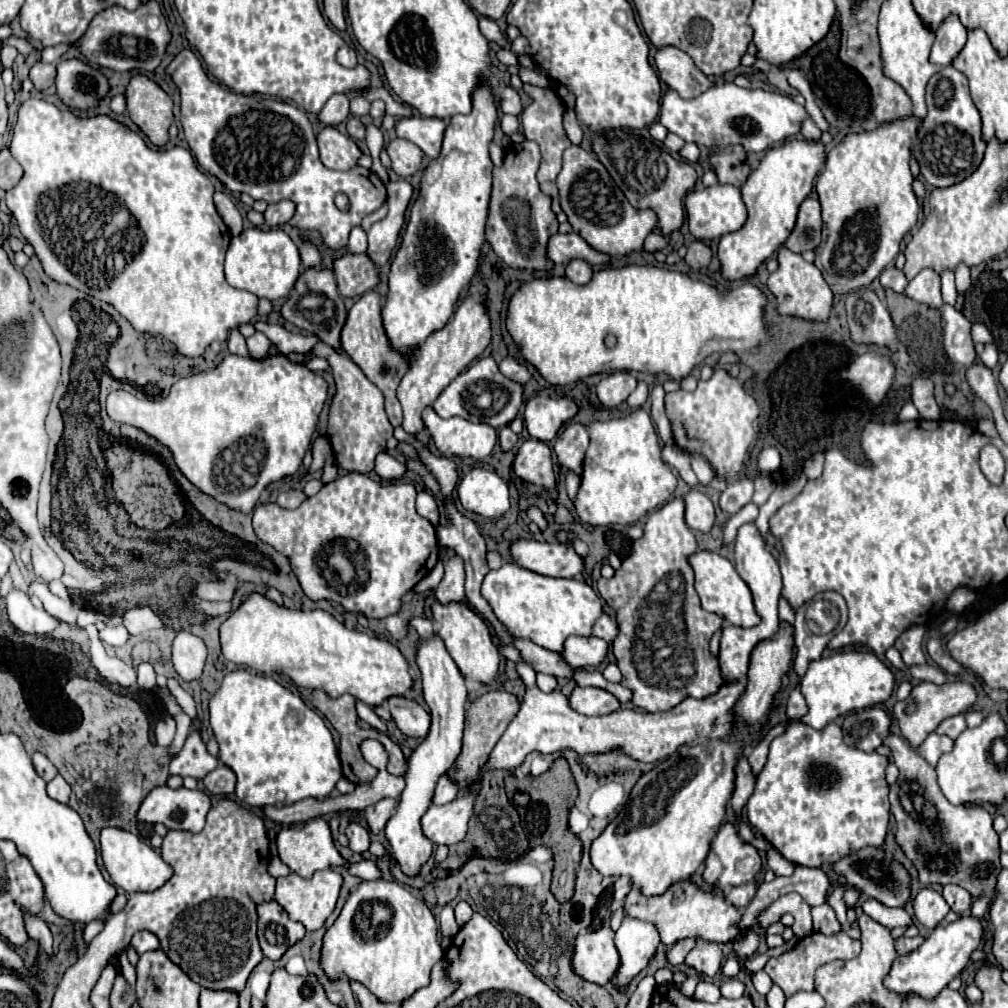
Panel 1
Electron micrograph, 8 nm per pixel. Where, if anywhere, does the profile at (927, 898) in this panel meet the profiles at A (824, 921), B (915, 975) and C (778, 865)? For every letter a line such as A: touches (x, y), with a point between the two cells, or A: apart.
A: apart
B: touches (935, 927)
C: apart

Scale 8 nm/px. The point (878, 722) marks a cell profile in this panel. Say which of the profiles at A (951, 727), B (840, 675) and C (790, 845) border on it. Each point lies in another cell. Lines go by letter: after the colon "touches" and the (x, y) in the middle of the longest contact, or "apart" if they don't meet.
A: apart
B: touches (857, 710)
C: touches (852, 745)

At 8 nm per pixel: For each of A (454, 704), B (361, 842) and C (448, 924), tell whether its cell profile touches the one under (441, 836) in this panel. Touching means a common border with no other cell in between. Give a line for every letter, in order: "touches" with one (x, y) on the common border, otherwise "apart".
A: touches (421, 828)
B: apart
C: apart

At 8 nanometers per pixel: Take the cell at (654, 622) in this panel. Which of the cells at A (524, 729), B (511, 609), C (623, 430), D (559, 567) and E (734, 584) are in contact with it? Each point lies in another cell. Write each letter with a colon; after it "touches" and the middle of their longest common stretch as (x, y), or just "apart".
A: touches (679, 702)
B: touches (601, 598)
C: touches (664, 503)
D: apart
E: touches (697, 592)

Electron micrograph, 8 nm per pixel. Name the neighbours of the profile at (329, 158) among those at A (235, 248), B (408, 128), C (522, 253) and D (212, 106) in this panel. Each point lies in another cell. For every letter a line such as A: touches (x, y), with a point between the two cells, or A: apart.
A: apart
B: apart
C: apart
D: touches (325, 165)

